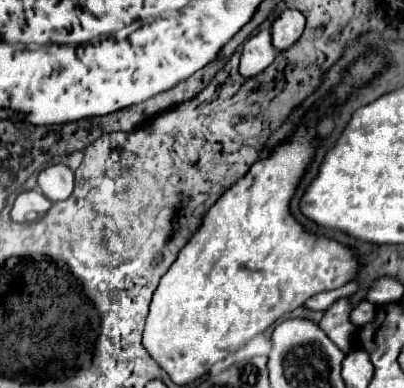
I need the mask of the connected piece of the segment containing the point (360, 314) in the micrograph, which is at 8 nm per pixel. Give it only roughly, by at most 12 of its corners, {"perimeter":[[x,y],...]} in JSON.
{"perimeter":[[362,301],[352,311],[352,323],[362,327],[376,315],[376,305]]}

